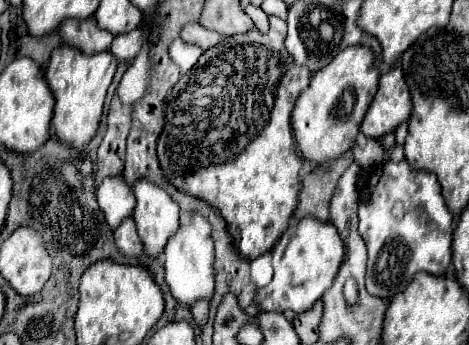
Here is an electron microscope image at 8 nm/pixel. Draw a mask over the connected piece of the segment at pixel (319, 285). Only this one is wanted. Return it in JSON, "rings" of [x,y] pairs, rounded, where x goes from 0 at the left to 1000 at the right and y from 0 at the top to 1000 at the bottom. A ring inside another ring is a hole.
{"rings":[[[644,632],[635,655],[614,661],[580,725],[584,806],[571,829],[550,841],[546,875],[559,904],[648,904],[665,893],[674,870],[687,864],[695,841],[708,835],[733,742],[733,707],[704,643],[682,643],[670,632]]]}

